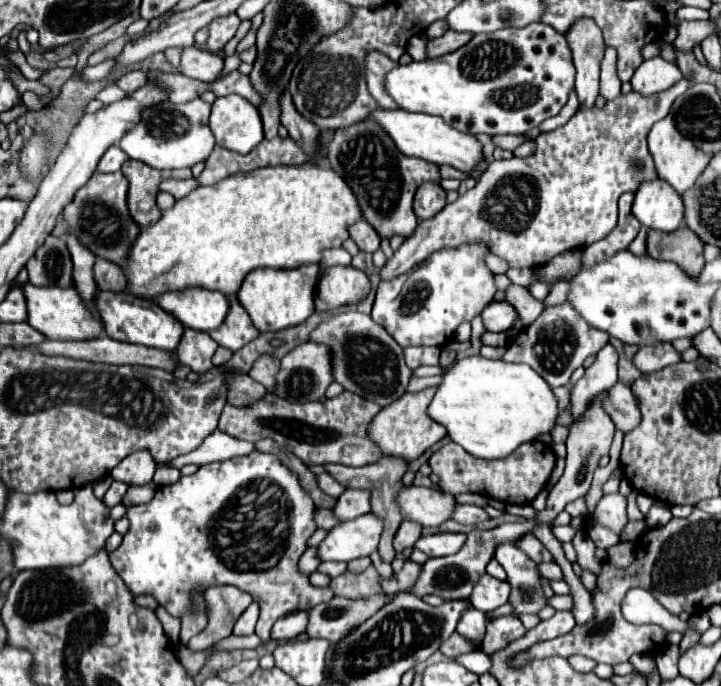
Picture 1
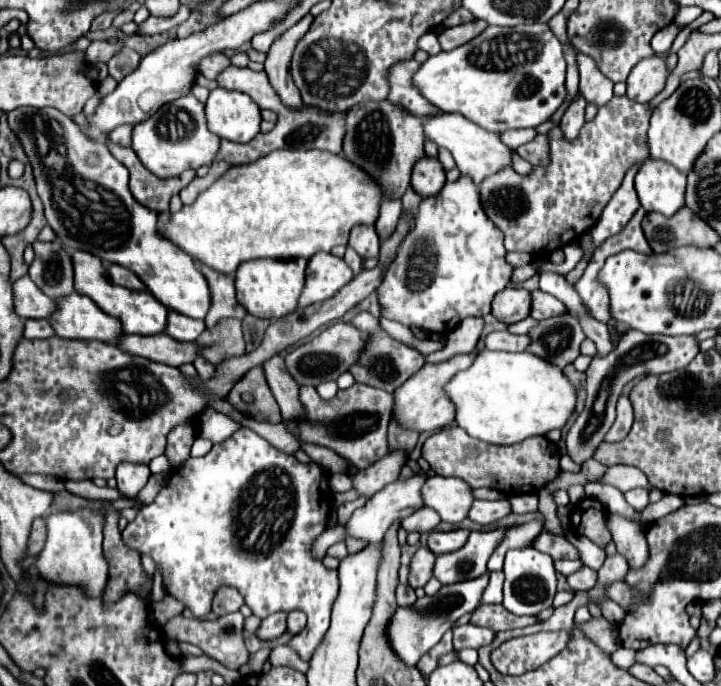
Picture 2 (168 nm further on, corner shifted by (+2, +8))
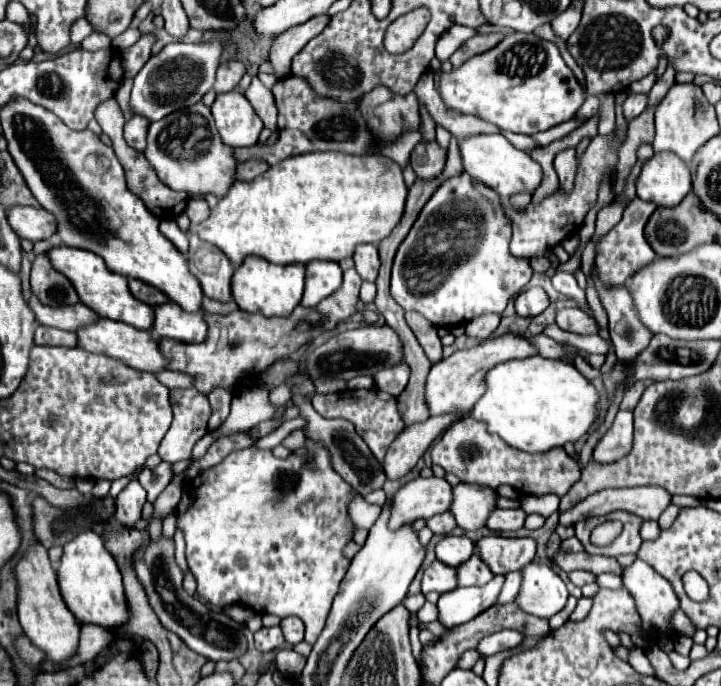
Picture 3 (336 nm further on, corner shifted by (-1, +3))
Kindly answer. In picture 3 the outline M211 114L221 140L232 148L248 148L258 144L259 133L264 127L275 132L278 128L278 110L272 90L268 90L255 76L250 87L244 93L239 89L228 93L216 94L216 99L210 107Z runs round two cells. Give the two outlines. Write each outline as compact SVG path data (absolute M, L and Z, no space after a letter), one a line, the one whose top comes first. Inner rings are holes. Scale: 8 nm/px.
M255 76L244 95L255 109L255 113L263 121L264 127L275 132L278 128L278 110L272 90L268 90Z
M239 89L216 94L210 107L221 140L232 148L248 148L258 144L263 121Z

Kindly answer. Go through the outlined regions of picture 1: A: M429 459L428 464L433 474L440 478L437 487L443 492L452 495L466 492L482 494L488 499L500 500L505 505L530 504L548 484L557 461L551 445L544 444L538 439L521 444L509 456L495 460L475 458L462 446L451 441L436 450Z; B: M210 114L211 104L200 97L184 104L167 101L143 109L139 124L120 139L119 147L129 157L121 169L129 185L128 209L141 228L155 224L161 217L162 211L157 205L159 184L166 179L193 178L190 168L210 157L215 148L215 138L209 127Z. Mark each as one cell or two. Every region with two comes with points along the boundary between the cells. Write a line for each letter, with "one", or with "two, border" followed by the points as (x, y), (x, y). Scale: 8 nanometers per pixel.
A: one
B: two, border (129, 159), (142, 161), (158, 170), (184, 167), (189, 169)

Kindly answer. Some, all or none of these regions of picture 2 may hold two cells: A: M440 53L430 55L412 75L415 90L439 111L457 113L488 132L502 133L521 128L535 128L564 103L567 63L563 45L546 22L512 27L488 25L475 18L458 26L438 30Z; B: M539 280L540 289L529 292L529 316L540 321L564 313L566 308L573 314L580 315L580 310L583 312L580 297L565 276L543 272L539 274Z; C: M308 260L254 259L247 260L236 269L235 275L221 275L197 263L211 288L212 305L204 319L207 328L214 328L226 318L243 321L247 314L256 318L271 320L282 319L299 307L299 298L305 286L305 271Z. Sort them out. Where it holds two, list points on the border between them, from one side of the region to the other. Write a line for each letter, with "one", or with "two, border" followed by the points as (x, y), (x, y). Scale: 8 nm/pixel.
A: two, border (488, 26), (465, 43), (449, 50), (441, 51)
B: two, border (539, 289), (555, 296), (566, 307)
C: two, border (234, 276), (236, 299), (248, 313)

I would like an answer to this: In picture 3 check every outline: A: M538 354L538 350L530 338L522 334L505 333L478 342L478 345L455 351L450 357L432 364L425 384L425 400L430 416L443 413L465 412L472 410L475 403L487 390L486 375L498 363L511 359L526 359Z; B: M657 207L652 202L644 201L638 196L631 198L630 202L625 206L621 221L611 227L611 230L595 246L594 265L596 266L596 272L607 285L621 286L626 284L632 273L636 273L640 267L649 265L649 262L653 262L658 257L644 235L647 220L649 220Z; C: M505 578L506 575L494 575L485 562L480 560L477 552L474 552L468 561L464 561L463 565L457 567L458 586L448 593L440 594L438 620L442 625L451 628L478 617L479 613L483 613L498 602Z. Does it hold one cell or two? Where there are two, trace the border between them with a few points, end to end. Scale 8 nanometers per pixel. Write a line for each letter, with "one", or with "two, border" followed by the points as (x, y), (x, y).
A: one
B: one
C: two, border (494, 576), (481, 585), (457, 586)

